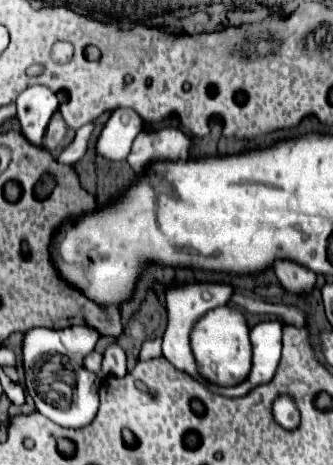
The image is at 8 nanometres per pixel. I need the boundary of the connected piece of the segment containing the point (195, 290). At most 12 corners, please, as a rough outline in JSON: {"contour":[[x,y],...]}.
{"contour":[[222,282],[168,284],[162,356],[200,380],[188,348],[192,322],[228,303]]}

